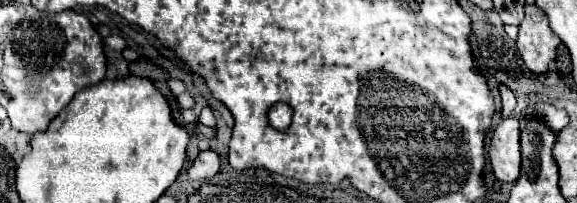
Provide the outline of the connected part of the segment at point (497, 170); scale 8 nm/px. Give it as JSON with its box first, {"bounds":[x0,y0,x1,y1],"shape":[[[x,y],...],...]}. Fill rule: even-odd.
{"bounds":[488,119,520,183],"shape":[[[504,119],[490,141],[488,157],[496,179],[514,183],[520,175],[520,125],[516,119]]]}

